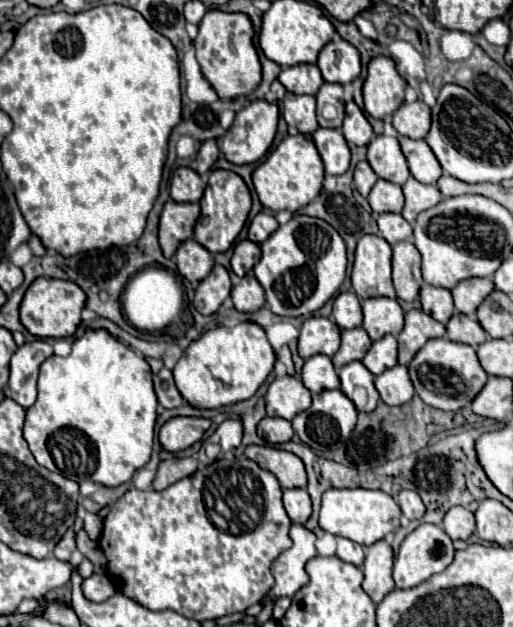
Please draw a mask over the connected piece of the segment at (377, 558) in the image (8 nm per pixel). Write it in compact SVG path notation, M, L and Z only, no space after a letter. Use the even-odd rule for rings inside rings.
M379 540L371 546L365 548L365 562L363 562L363 590L367 592L367 596L379 604L393 588L393 550L385 540Z

